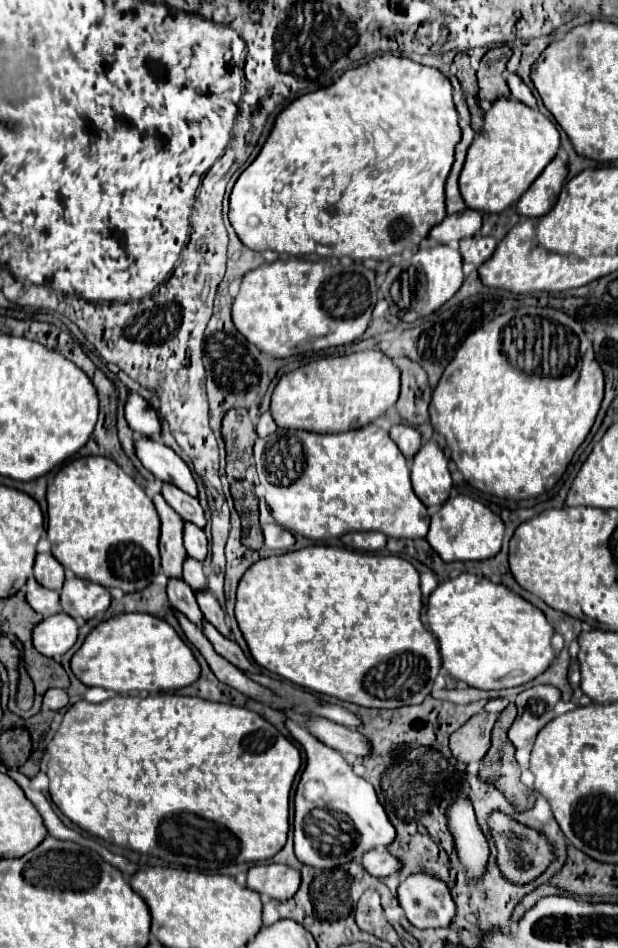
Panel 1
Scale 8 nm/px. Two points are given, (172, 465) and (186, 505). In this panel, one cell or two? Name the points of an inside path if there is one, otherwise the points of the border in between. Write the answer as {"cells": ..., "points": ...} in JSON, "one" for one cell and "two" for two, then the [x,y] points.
{"cells":"two","points":[[161,483],[173,483],[175,486],[177,486],[177,488],[184,490],[187,494],[197,497]]}

